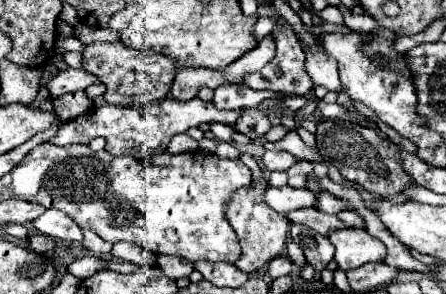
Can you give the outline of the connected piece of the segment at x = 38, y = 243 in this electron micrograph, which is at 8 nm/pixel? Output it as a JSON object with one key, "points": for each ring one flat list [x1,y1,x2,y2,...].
{"points":[[36,234,36,236,30,236,30,238,28,238,28,248,34,250,34,252,46,252,46,250,54,248,54,240,48,238,48,236]]}

